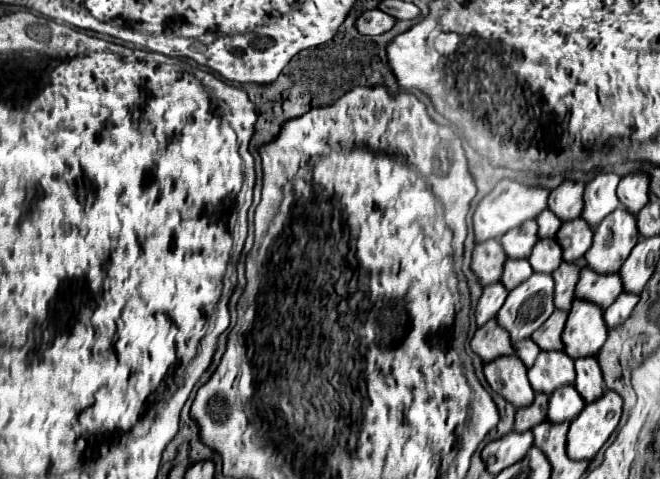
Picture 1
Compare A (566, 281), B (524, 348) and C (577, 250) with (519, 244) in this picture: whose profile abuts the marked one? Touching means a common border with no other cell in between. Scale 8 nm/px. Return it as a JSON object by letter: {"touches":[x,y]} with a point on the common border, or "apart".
{"A":"apart","B":"apart","C":"apart"}

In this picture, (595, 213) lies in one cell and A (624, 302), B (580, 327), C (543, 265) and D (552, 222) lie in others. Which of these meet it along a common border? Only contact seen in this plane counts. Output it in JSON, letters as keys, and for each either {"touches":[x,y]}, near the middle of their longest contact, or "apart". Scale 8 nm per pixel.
{"A":"apart","B":"apart","C":"apart","D":"apart"}

